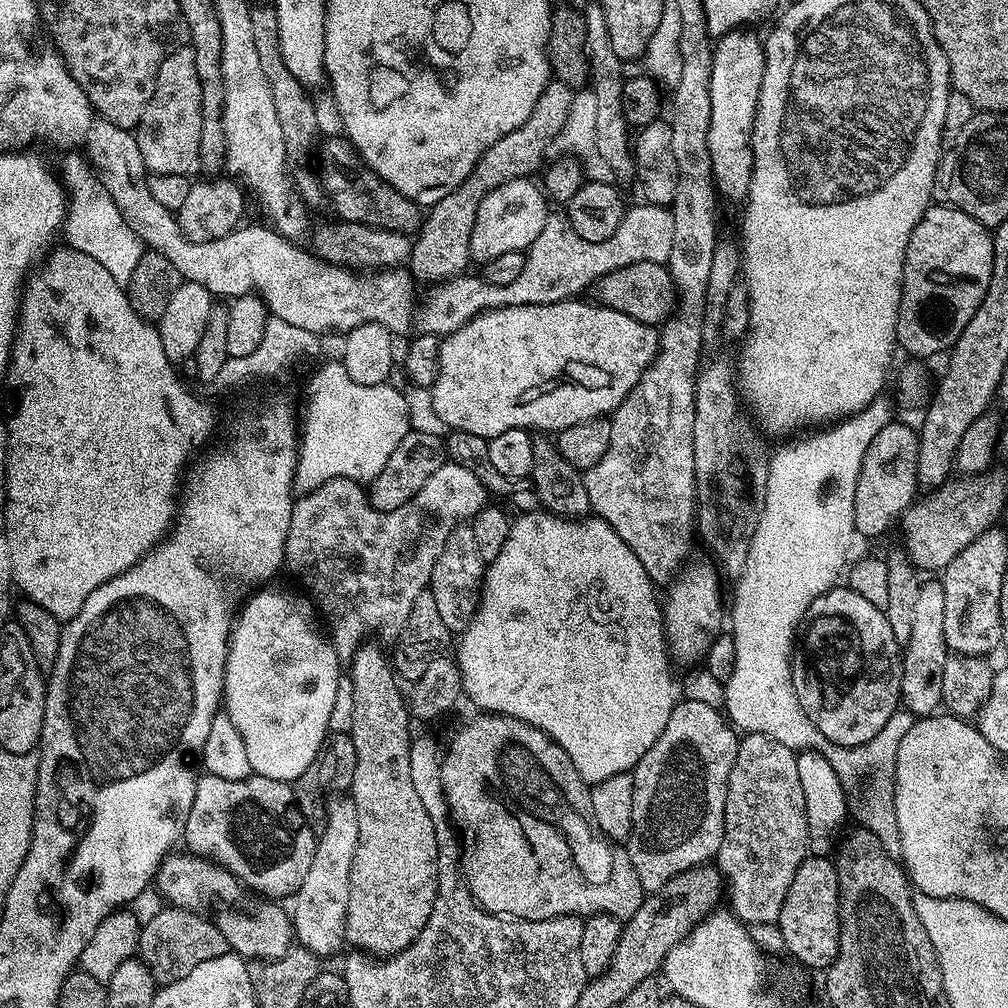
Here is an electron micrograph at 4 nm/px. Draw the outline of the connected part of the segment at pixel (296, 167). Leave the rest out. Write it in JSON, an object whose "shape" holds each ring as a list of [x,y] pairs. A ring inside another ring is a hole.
{"shape":[[[253,9],[251,11],[251,25],[253,27],[254,46],[257,47],[258,58],[271,88],[271,98],[274,102],[275,114],[278,117],[278,126],[281,127],[283,144],[286,146],[286,164],[289,169],[293,189],[301,203],[316,208],[324,206],[326,197],[324,188],[320,184],[319,175],[307,165],[312,146],[319,128],[317,126],[316,108],[313,99],[307,96],[305,85],[290,74],[282,62],[281,50],[278,46],[277,20],[275,13]]]}

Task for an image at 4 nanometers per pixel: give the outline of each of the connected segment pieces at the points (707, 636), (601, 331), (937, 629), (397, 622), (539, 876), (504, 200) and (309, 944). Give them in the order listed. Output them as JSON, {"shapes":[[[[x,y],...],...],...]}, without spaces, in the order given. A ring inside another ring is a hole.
{"shapes":[[[[708,563],[709,565],[694,564],[685,567],[680,575],[676,577],[671,587],[667,589],[667,592],[669,591],[668,600],[666,596],[662,604],[664,609],[664,630],[668,634],[668,647],[671,655],[677,661],[699,661],[708,653],[708,647],[721,631],[721,573],[711,563]]],[[[584,298],[559,300],[538,306],[506,306],[495,308],[489,312],[478,314],[466,326],[454,330],[449,336],[440,341],[440,369],[438,378],[432,383],[432,408],[436,416],[445,424],[445,429],[474,434],[485,438],[494,438],[502,432],[509,432],[515,428],[533,430],[537,428],[540,434],[555,434],[566,430],[566,426],[578,426],[578,422],[599,420],[615,412],[620,403],[636,389],[636,383],[644,376],[644,372],[651,367],[656,354],[660,350],[660,333],[651,324],[643,324],[630,314],[620,314],[618,310],[607,308],[605,304],[591,302],[587,304]]],[[[925,579],[918,590],[910,642],[902,648],[900,673],[900,699],[903,707],[908,707],[909,709],[905,709],[916,718],[933,715],[942,704],[942,670],[946,670],[950,655],[944,633],[945,607],[946,590],[943,579]]],[[[445,462],[441,464],[438,470],[434,470],[434,474],[430,474],[430,478],[426,478],[426,484],[422,486],[422,490],[418,490],[418,494],[413,500],[398,506],[398,510],[393,512],[374,510],[368,502],[365,489],[355,480],[328,480],[320,488],[314,489],[313,492],[303,493],[293,503],[288,537],[284,543],[283,567],[285,569],[289,568],[300,579],[301,586],[299,585],[299,587],[310,597],[313,605],[318,609],[319,615],[326,621],[326,624],[326,619],[328,619],[329,625],[327,624],[327,627],[330,629],[330,639],[335,644],[336,652],[340,656],[341,661],[351,661],[357,648],[365,643],[367,636],[364,635],[367,632],[376,632],[380,628],[381,634],[388,639],[388,642],[395,641],[396,637],[400,635],[410,610],[414,606],[414,598],[418,598],[418,594],[422,594],[431,585],[434,566],[438,562],[438,558],[442,554],[442,550],[446,546],[450,534],[455,530],[456,525],[471,521],[473,516],[477,516],[483,508],[489,507],[489,504],[490,493],[488,489],[482,486],[482,482],[478,482],[478,478],[474,478],[474,474],[470,474],[470,470],[466,470],[461,464],[451,462]]],[[[477,711],[456,733],[448,744],[448,753],[443,753],[440,761],[441,786],[444,788],[445,802],[455,827],[472,835],[472,845],[464,856],[464,878],[469,894],[484,909],[494,916],[508,917],[513,921],[549,920],[555,916],[579,916],[587,918],[597,912],[605,912],[615,916],[621,922],[627,922],[635,914],[646,899],[642,882],[638,882],[638,874],[630,862],[627,851],[615,852],[613,845],[602,835],[598,822],[594,819],[594,806],[590,806],[590,788],[584,779],[574,770],[574,762],[549,736],[535,728],[533,724],[522,722],[513,716],[502,716],[499,712]]],[[[531,179],[511,180],[486,194],[478,206],[478,218],[474,218],[474,230],[470,234],[470,250],[472,251],[472,260],[478,262],[487,262],[498,258],[498,254],[510,254],[511,252],[524,252],[538,238],[542,226],[546,226],[550,215],[549,205],[545,202],[543,193],[534,185]]],[[[336,794],[328,801],[326,819],[318,832],[314,862],[310,862],[310,874],[302,878],[302,886],[291,897],[290,915],[292,930],[299,947],[308,949],[318,958],[332,956],[343,944],[346,944],[346,914],[350,902],[350,870],[354,862],[354,850],[358,846],[358,814],[354,810],[351,795]]]]}

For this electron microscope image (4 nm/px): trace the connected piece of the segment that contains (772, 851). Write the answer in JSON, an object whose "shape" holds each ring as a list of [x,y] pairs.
{"shape":[[[762,733],[744,734],[739,737],[736,745],[736,757],[734,758],[734,766],[730,770],[730,778],[726,786],[726,810],[724,811],[724,833],[722,834],[722,842],[720,849],[716,851],[714,857],[715,867],[720,869],[720,875],[726,878],[726,900],[730,905],[731,911],[738,919],[743,920],[749,926],[755,924],[772,924],[775,925],[780,919],[780,911],[782,904],[786,902],[786,894],[790,890],[790,884],[794,882],[794,876],[798,870],[798,866],[802,866],[802,862],[808,859],[810,855],[810,845],[808,843],[808,827],[806,826],[806,798],[802,798],[802,781],[798,778],[798,762],[796,761],[797,753],[788,749],[780,742],[776,742],[774,738],[767,737]]]}

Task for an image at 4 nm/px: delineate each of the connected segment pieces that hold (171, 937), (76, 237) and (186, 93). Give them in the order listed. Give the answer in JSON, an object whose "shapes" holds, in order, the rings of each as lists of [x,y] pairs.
{"shapes":[[[[166,906],[161,912],[154,914],[154,918],[150,918],[150,922],[141,924],[138,959],[149,968],[149,972],[157,985],[163,986],[174,982],[178,978],[190,974],[190,970],[194,970],[194,966],[199,966],[201,962],[210,962],[210,958],[218,958],[229,952],[225,929],[219,928],[216,924],[211,924],[202,916],[204,915],[187,908]]],[[[83,155],[68,156],[64,160],[62,183],[68,198],[68,214],[64,218],[62,236],[67,247],[78,250],[98,262],[114,282],[127,286],[130,274],[134,274],[134,266],[138,266],[138,258],[145,254],[145,247],[140,239],[126,226],[126,218],[118,214],[118,206],[114,206],[114,198],[102,186],[102,182],[93,173],[87,159]]],[[[181,46],[169,54],[158,70],[154,94],[142,110],[134,135],[138,154],[142,154],[145,169],[151,175],[178,174],[188,176],[200,164],[200,143],[204,121],[204,89],[196,69],[196,53]]]]}

